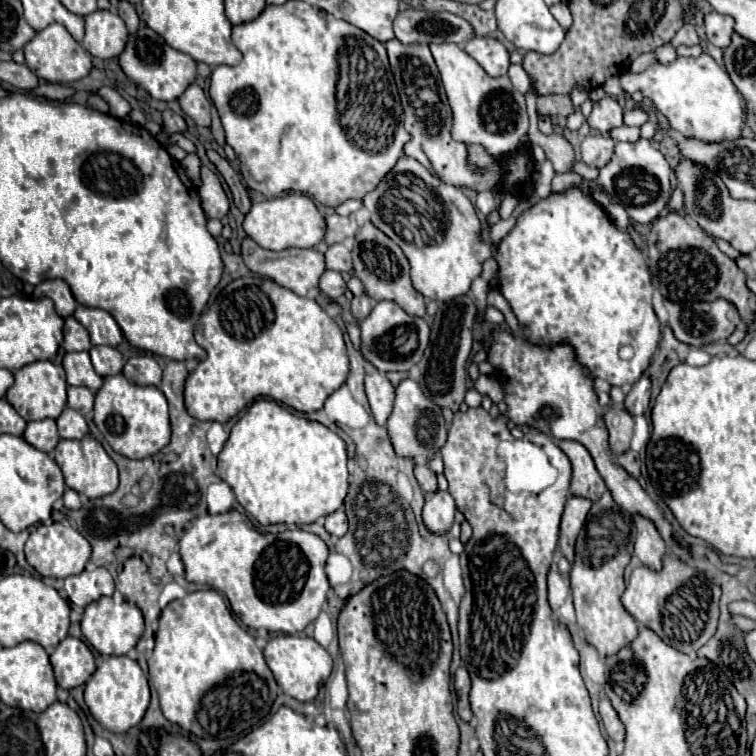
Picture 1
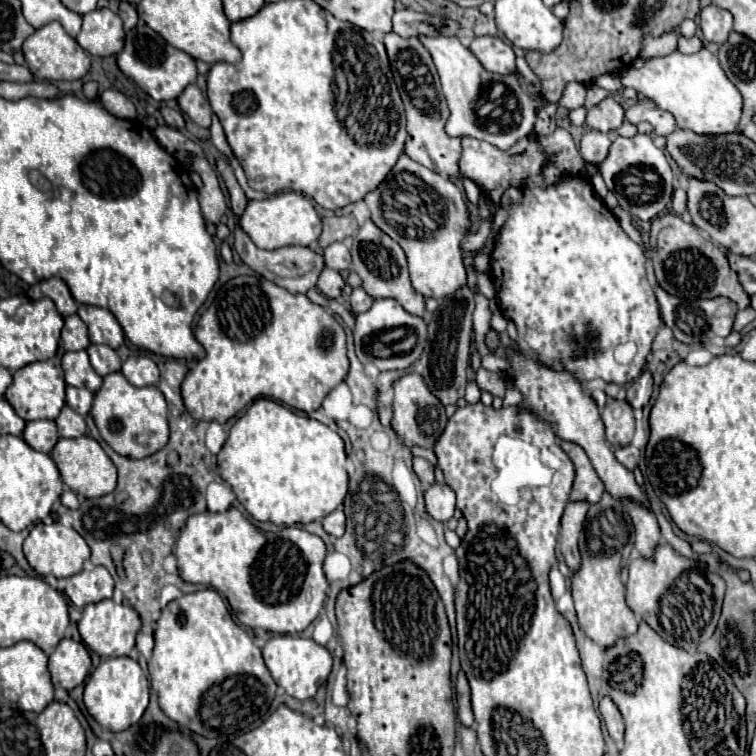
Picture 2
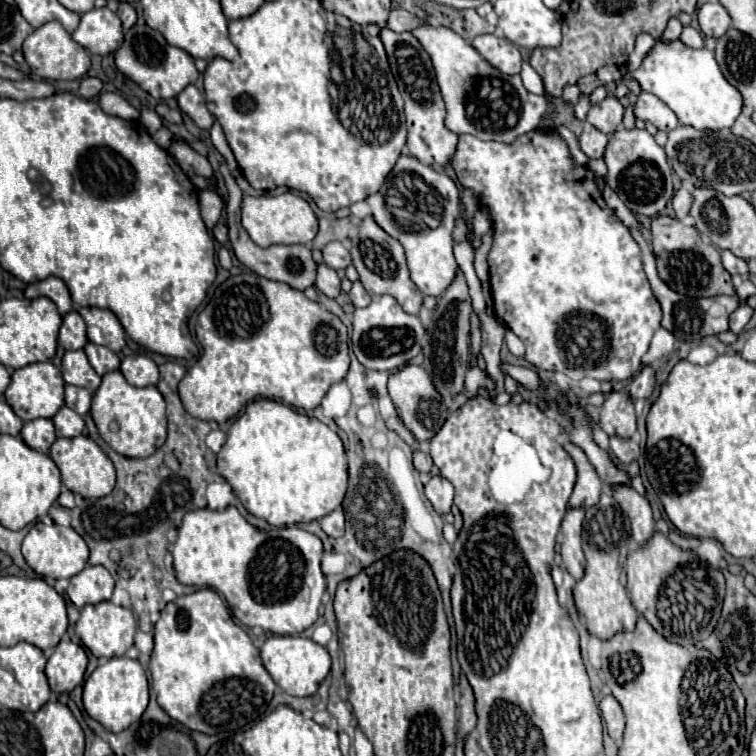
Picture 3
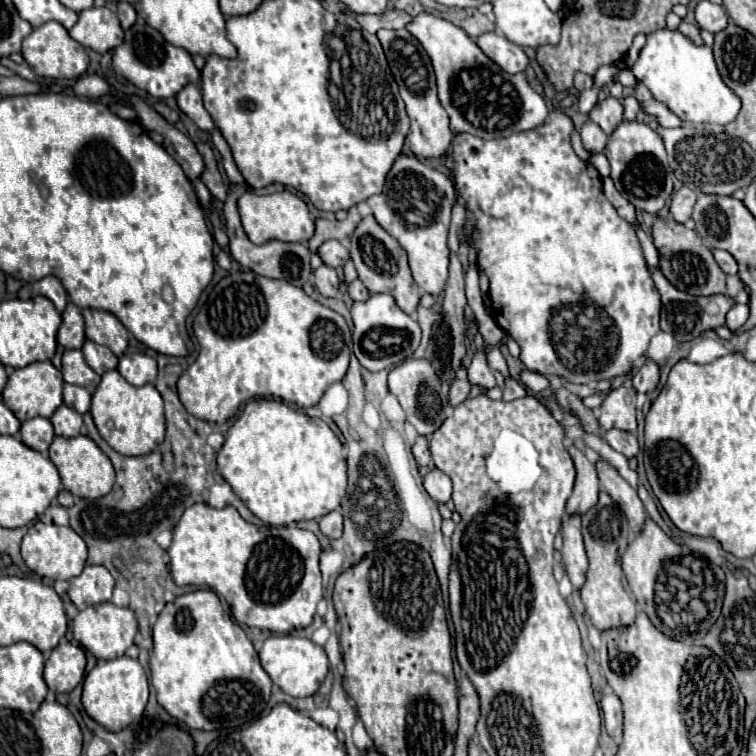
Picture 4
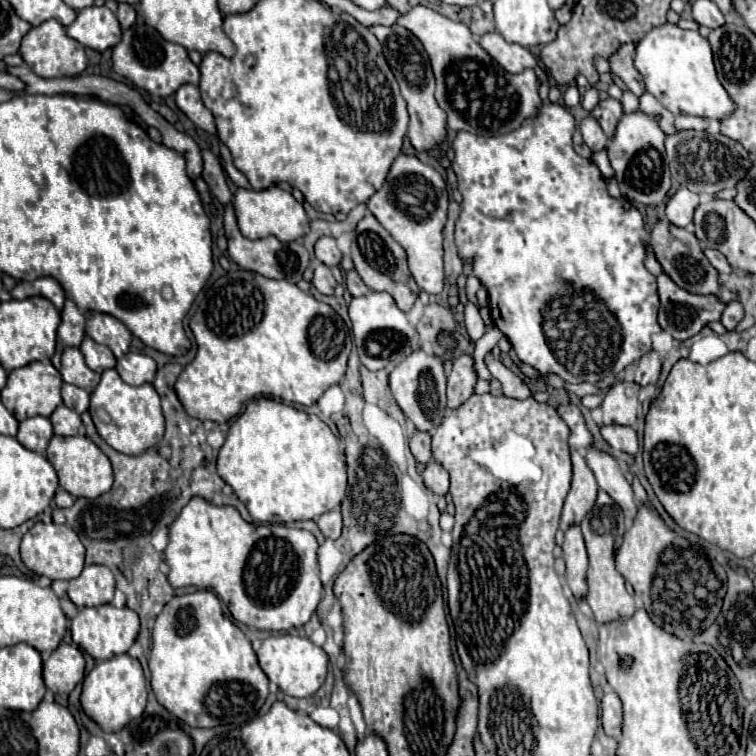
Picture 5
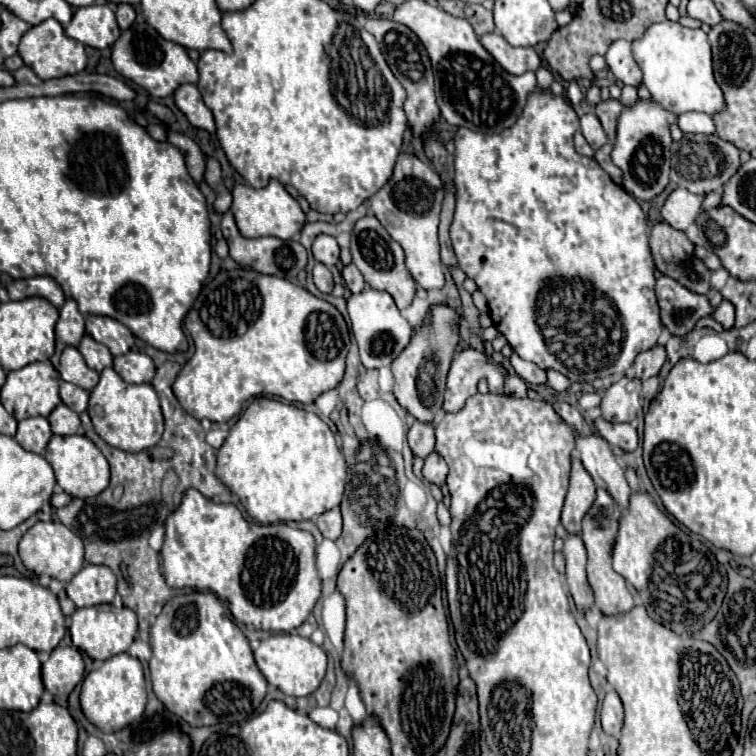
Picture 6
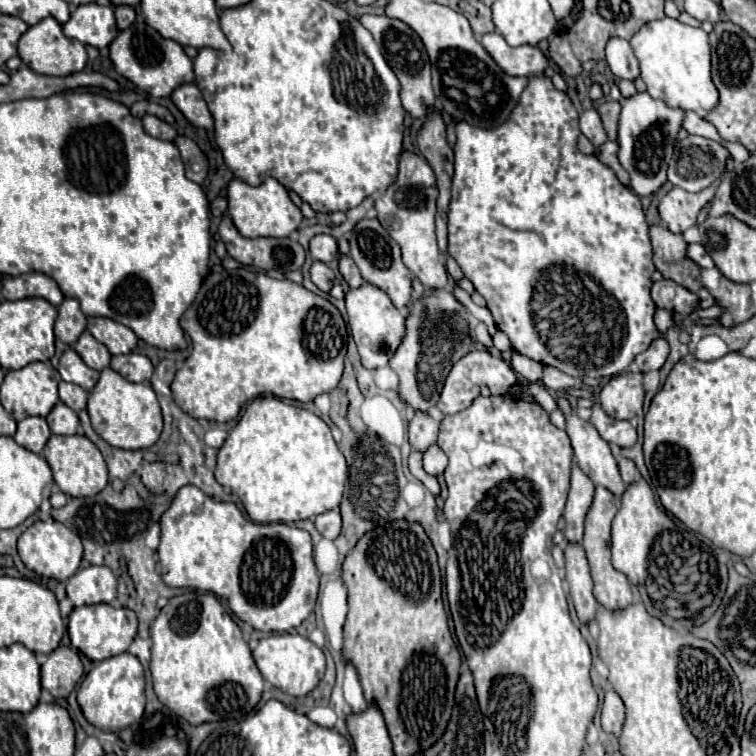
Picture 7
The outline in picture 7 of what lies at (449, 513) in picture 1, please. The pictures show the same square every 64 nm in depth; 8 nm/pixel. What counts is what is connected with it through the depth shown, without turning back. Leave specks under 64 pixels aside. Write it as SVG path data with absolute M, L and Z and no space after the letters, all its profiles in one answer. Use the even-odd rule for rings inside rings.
M430 446L426 452L424 452L424 470L430 474L430 476L442 476L444 470L448 466L448 458L446 454L438 448L438 446Z

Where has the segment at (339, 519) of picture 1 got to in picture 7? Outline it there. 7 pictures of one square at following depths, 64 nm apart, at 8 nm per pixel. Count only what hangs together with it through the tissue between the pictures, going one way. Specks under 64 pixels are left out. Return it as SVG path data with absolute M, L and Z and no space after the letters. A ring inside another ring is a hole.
M334 508L334 510L328 510L328 512L320 514L320 516L316 516L314 524L316 524L318 532L320 532L324 538L328 538L328 540L334 540L334 538L338 538L338 534L340 534L340 528L342 528L340 510L338 510L338 508Z

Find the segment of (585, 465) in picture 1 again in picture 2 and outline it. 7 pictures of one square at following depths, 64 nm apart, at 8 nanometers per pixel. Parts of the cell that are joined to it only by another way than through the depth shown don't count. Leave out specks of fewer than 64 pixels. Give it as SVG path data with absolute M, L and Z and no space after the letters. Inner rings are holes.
M566 440L560 444L560 448L570 456L576 468L576 478L574 478L574 486L570 492L570 500L586 500L590 504L598 502L600 496L604 494L604 484L596 476L596 470L592 468L584 448L580 448L578 444L566 442Z

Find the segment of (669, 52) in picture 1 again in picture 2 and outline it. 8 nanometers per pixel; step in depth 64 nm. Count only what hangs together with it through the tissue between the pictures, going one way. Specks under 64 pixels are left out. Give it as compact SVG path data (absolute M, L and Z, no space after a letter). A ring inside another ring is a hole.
M676 30L670 34L664 34L660 38L644 36L644 48L642 48L640 56L668 56L668 52L676 50L676 42L678 42Z

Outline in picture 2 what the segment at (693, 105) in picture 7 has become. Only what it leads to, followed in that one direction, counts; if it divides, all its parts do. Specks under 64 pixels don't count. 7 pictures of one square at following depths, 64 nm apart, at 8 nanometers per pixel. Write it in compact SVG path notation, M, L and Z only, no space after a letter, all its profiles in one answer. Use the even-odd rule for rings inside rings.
M702 48L696 54L680 54L678 50L664 58L650 58L640 70L622 72L622 86L634 88L650 98L660 110L674 116L678 128L688 128L706 136L728 134L738 128L742 116L742 96L724 74L718 56Z

